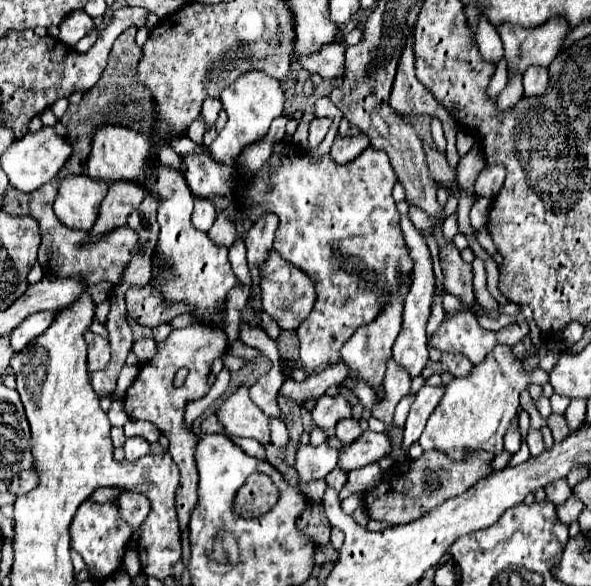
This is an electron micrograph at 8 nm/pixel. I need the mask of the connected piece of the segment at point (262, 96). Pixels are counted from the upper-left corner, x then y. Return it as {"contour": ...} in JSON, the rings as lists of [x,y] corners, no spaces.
{"contour":[[[255,70],[255,72],[243,74],[235,84],[225,88],[221,94],[221,102],[223,102],[223,110],[227,112],[229,120],[225,128],[217,134],[217,138],[225,138],[225,140],[213,140],[213,144],[209,146],[209,152],[217,164],[233,166],[235,158],[243,150],[241,144],[247,146],[247,144],[261,140],[267,134],[271,122],[283,114],[285,96],[283,96],[279,80]]]}

